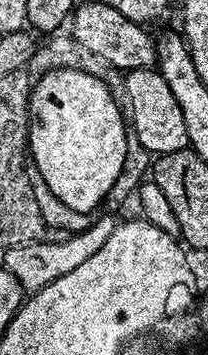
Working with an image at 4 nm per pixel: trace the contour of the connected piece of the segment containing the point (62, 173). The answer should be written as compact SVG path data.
M56 69L36 78L29 95L28 118L27 153L32 164L37 165L39 174L43 175L47 187L60 203L65 203L74 212L92 214L93 208L108 198L111 187L125 166L130 134L127 132L122 106L111 99L111 91L107 91L107 87L103 87L95 75L74 69Z

